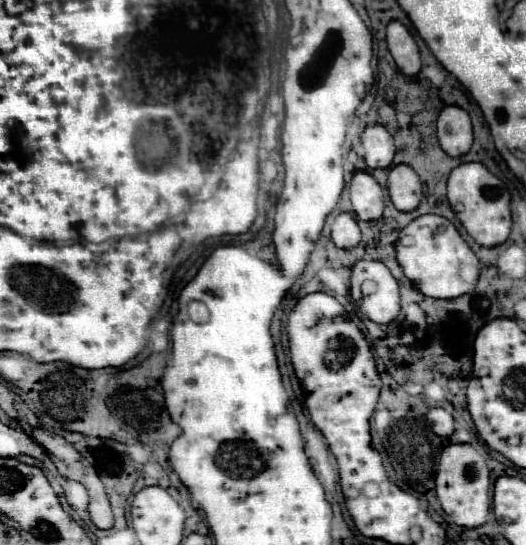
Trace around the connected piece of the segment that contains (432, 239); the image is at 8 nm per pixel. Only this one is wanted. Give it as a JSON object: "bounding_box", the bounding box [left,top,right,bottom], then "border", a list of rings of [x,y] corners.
{"bounding_box":[395,214,481,298],"border":[[[425,214],[415,218],[409,226],[405,226],[395,242],[397,262],[405,274],[413,282],[413,286],[429,296],[429,298],[457,298],[475,288],[481,264],[455,226],[435,214]]]}

